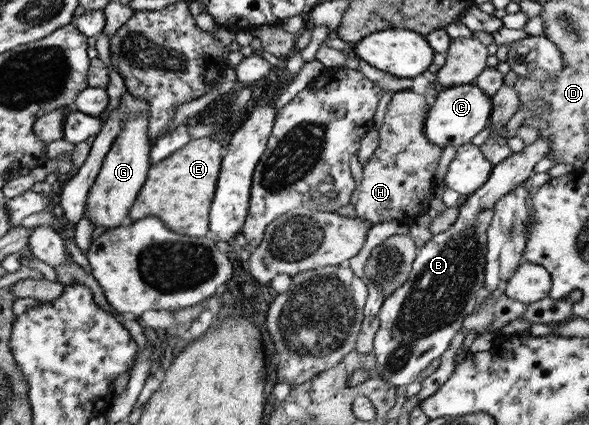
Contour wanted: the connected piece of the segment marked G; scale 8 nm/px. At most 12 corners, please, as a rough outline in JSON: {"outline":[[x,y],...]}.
{"outline":[[149,116],[127,118],[91,186],[85,218],[127,223],[151,169]]}

